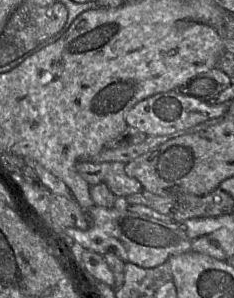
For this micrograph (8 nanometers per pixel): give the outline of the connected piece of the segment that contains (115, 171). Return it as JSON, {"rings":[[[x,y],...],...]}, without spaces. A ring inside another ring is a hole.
{"rings":[[[78,161],[76,170],[90,186],[104,183],[117,197],[127,197],[138,192],[142,193],[142,184],[126,174],[125,165],[122,162],[94,163]]]}

